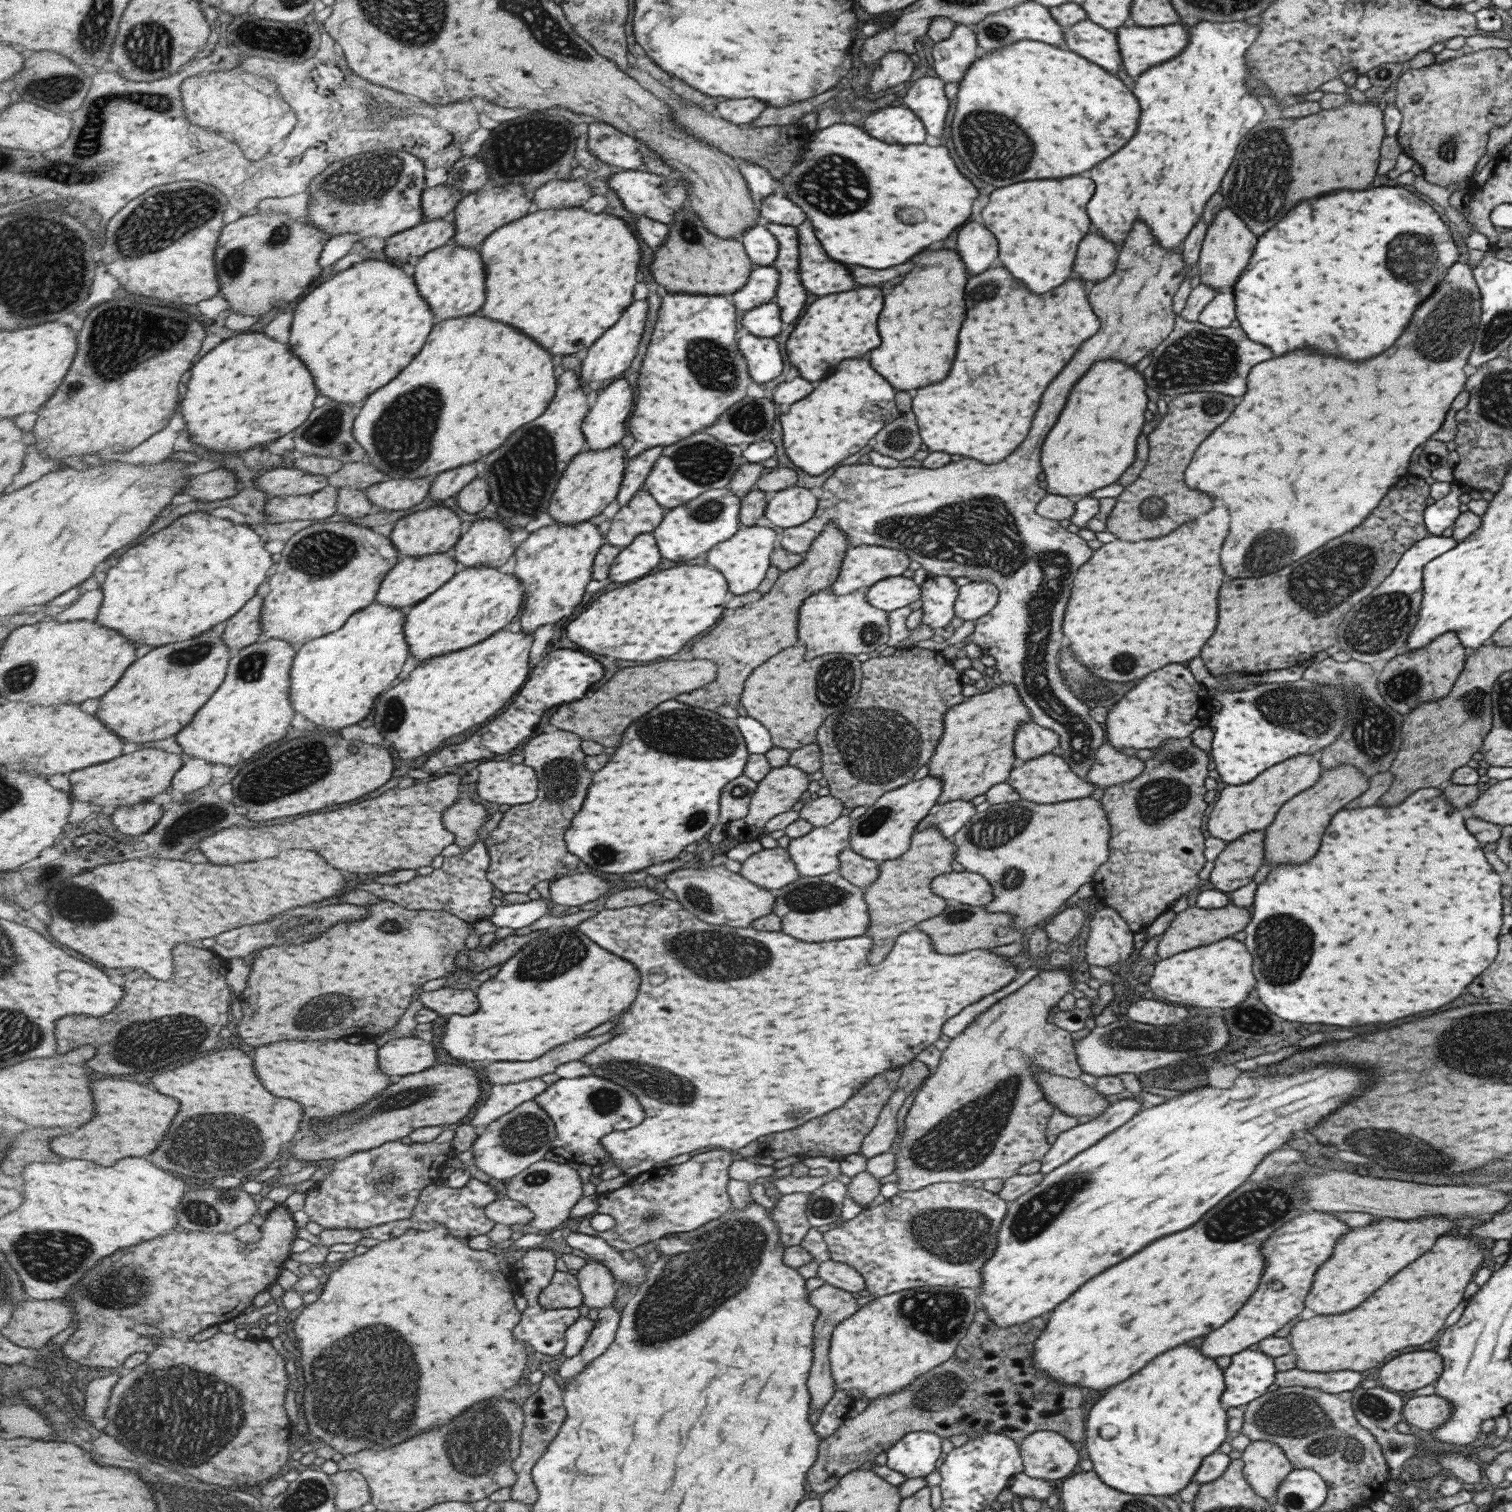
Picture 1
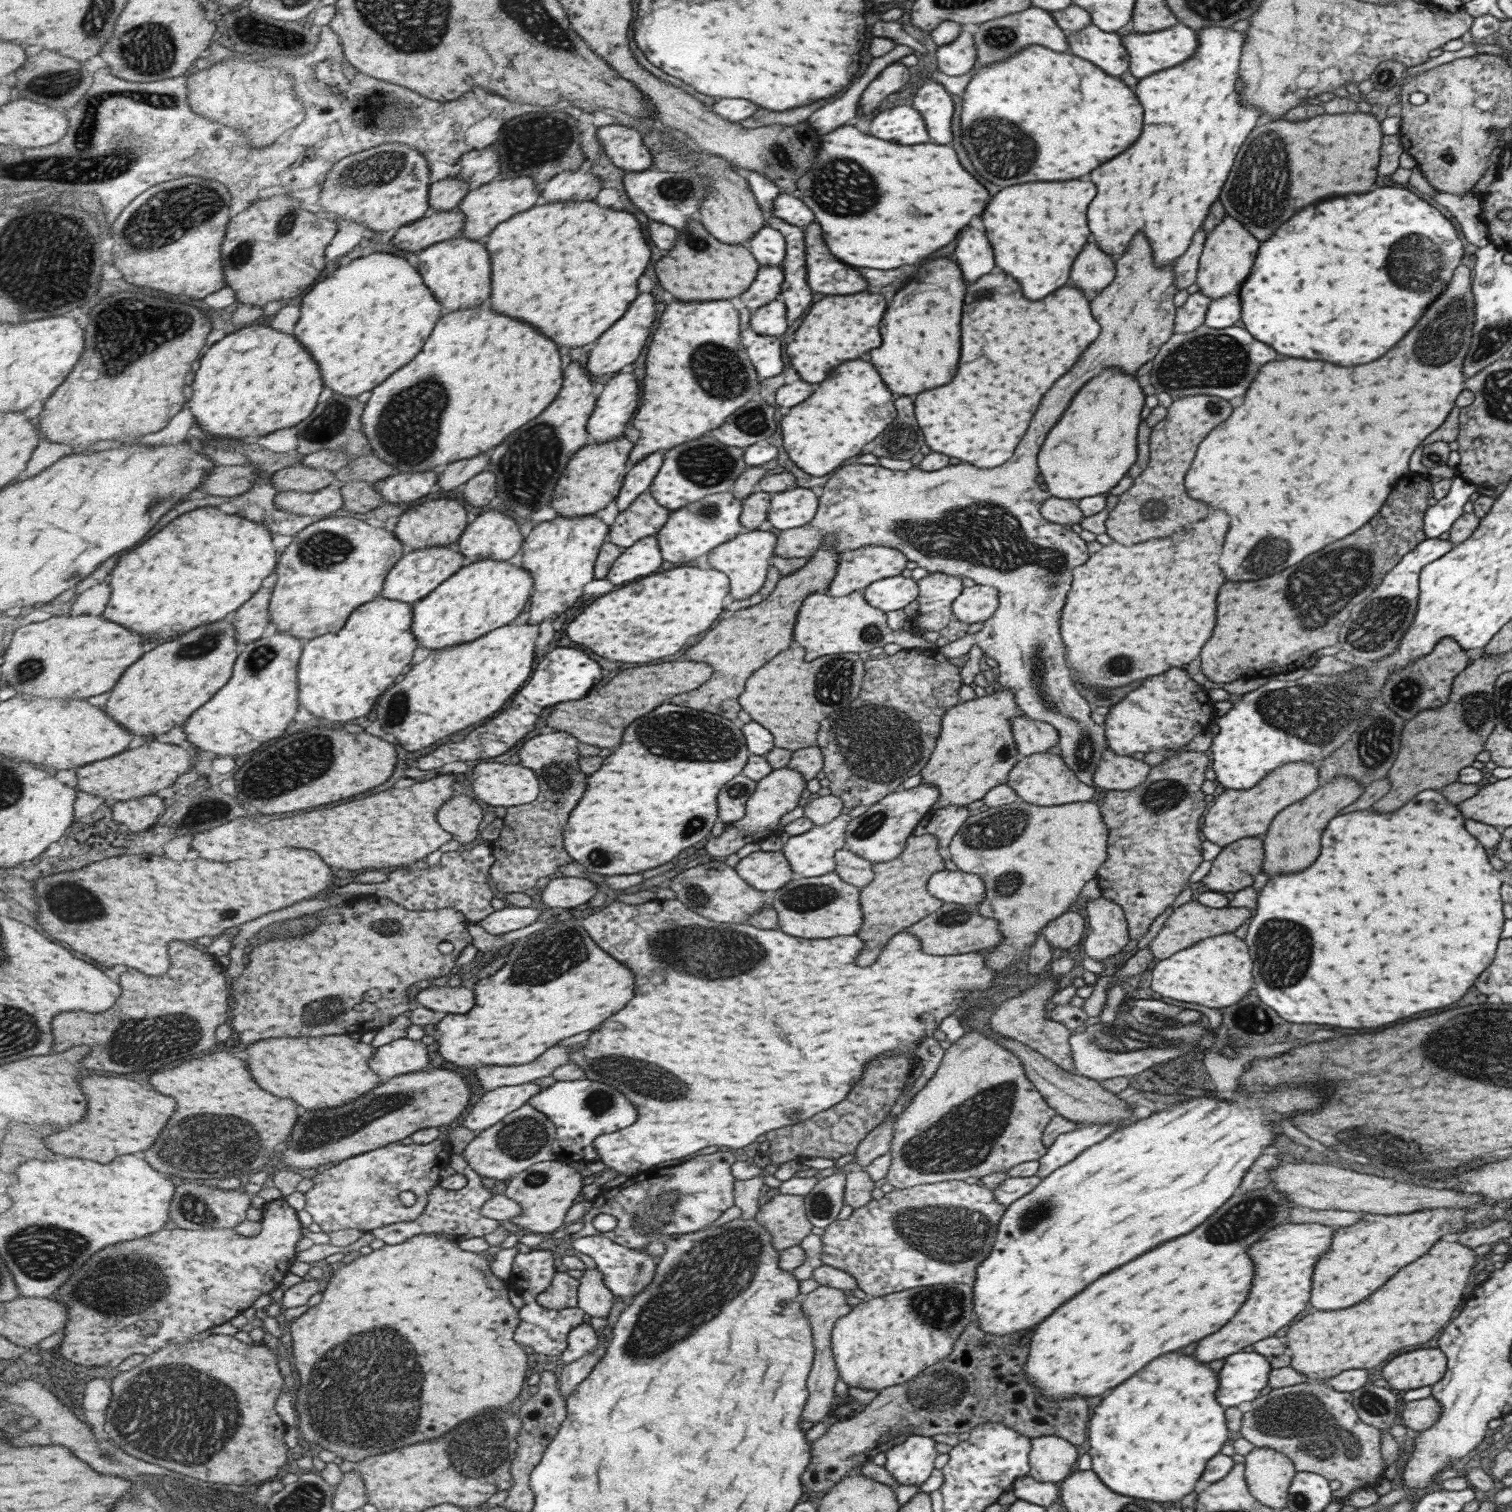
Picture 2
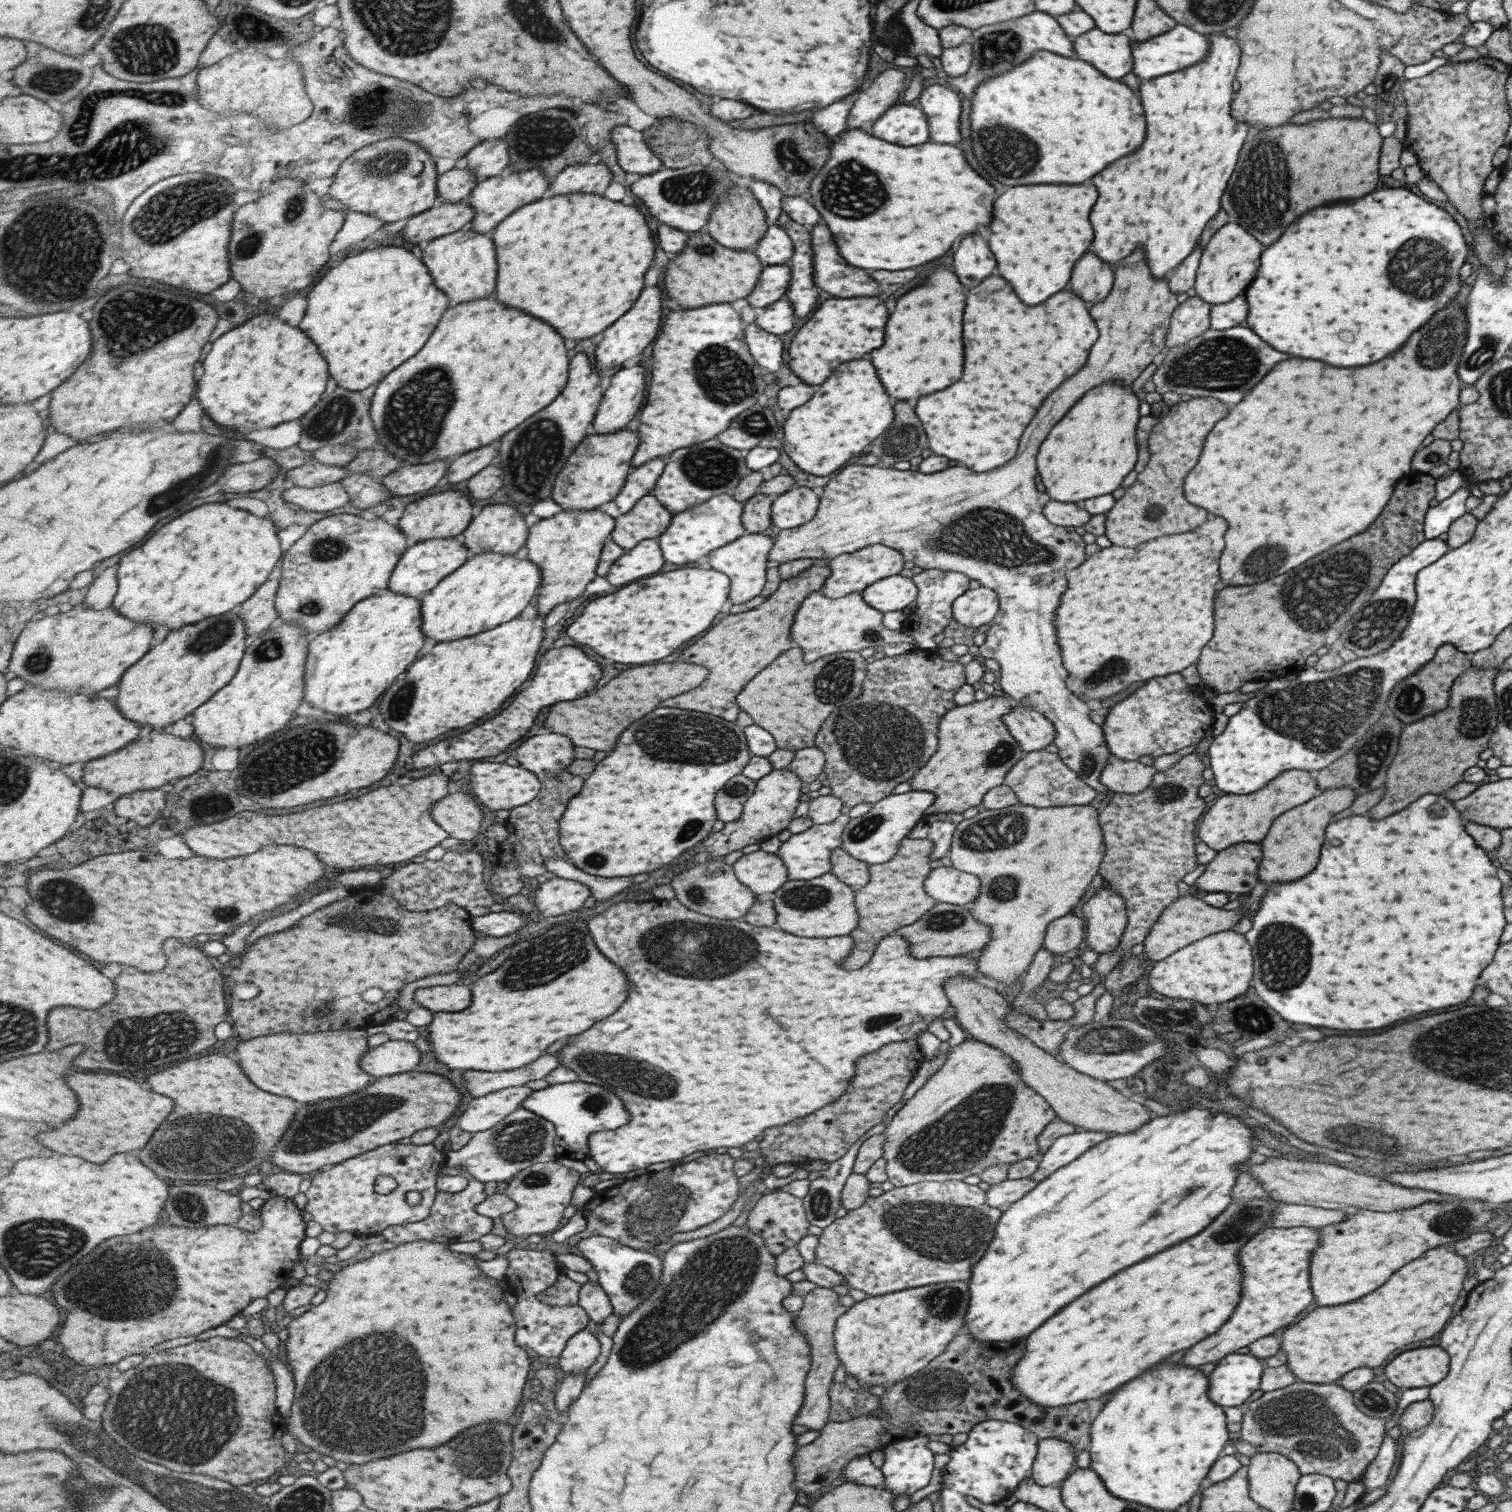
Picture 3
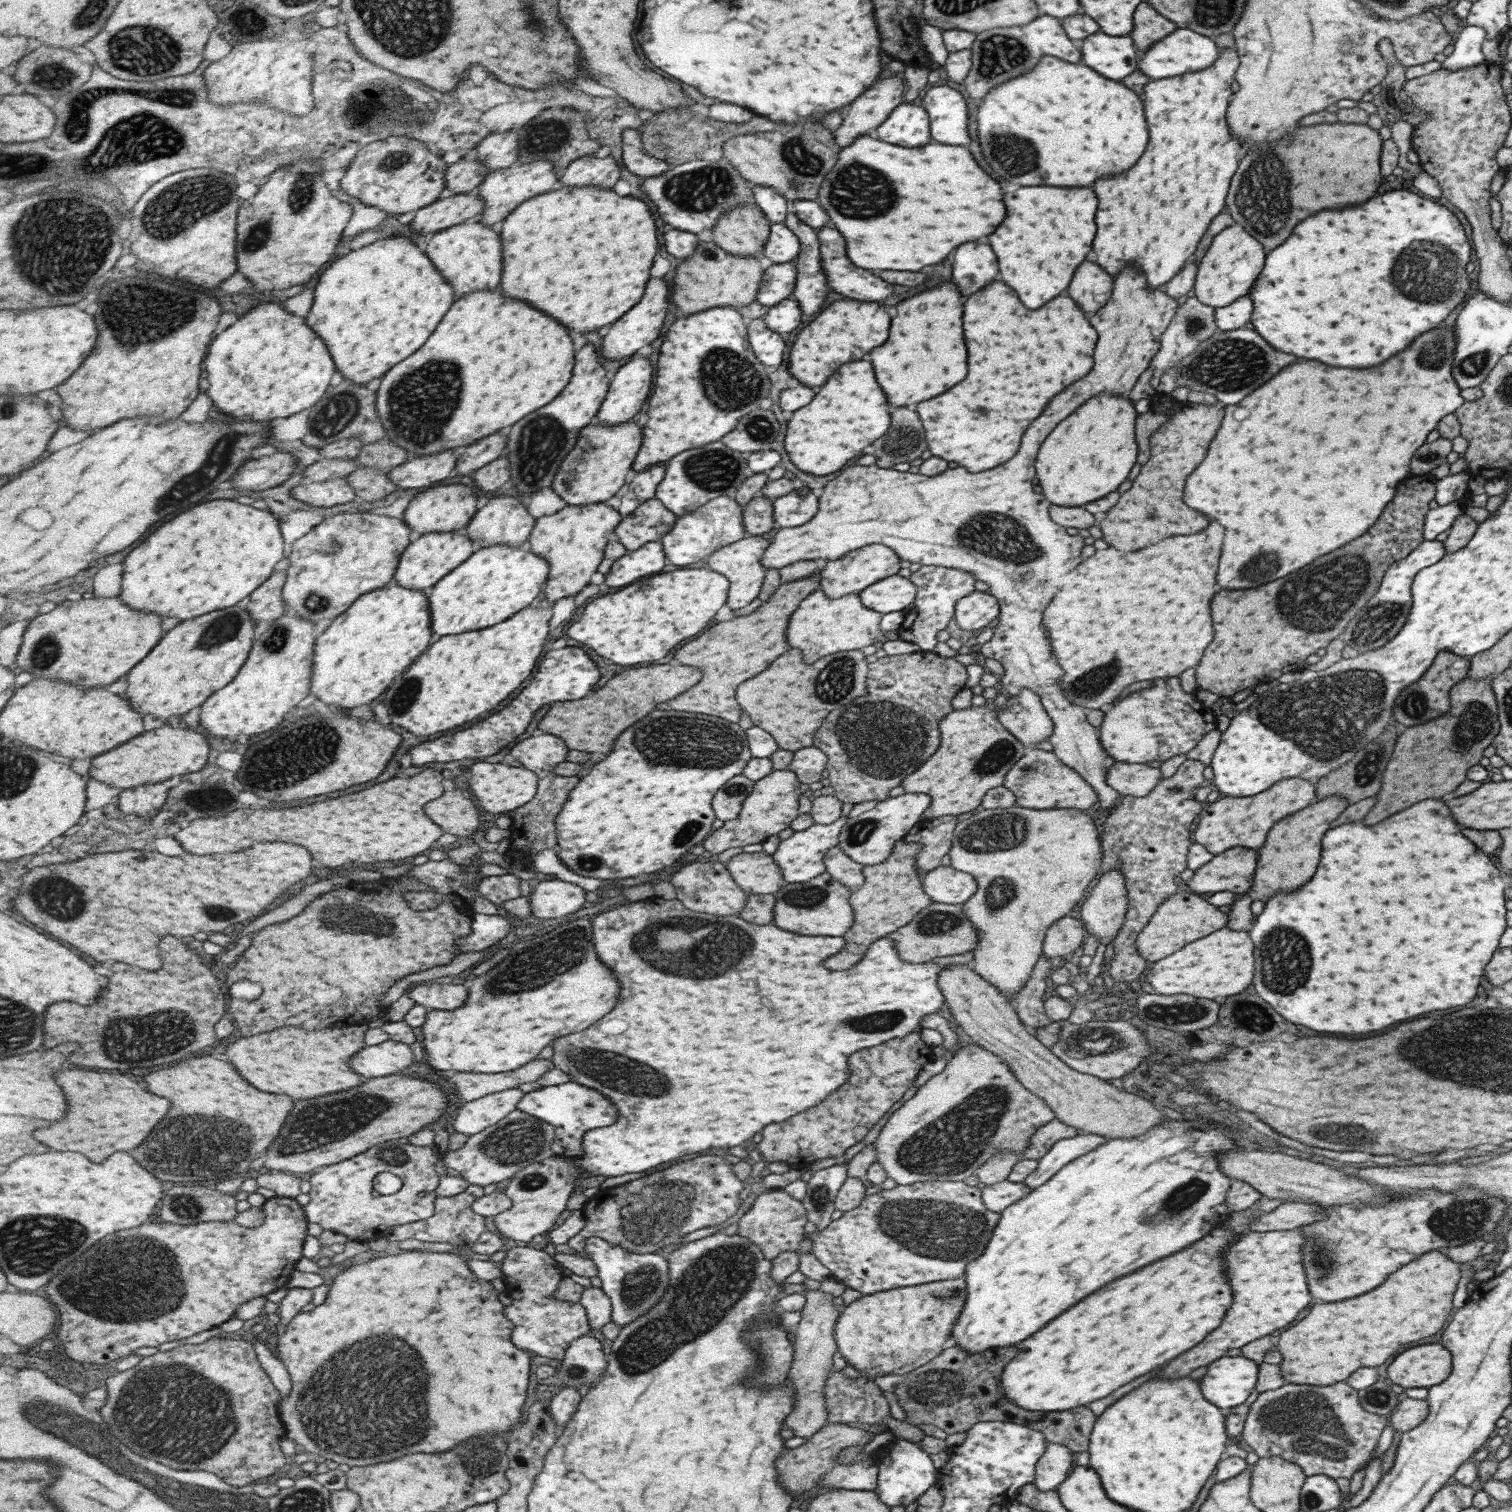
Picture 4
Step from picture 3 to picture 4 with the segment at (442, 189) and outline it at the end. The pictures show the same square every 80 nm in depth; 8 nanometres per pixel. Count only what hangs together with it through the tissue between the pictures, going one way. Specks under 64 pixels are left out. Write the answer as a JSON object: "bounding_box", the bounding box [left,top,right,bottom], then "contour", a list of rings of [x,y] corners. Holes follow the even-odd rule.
{"bounding_box":[447,158,490,194],"contour":[[[480,158],[469,161],[459,159],[448,168],[447,188],[452,189],[454,194],[476,192],[478,186],[490,172],[490,168],[485,166]]]}

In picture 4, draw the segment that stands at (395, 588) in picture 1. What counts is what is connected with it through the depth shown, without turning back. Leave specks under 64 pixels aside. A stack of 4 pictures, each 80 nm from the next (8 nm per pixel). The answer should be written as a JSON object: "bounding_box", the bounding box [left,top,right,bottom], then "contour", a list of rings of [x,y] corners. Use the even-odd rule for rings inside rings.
{"bounding_box":[395,529,479,591],"contour":[[[466,529],[423,534],[405,549],[395,579],[401,586],[411,590],[430,591],[442,578],[468,561],[479,549]]]}

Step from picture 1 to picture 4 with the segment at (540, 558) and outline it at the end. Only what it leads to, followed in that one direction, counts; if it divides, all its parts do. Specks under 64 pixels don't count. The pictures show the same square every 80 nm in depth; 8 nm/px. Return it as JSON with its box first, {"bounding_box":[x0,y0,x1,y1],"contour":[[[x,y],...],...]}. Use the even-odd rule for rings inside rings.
{"bounding_box":[529,502,624,603],"contour":[[[598,502],[585,506],[568,504],[555,514],[536,519],[529,538],[530,546],[536,554],[544,555],[550,564],[549,580],[542,596],[555,603],[567,596],[577,596],[585,586],[589,586],[589,578],[593,578],[593,574],[600,568],[605,558],[605,549],[624,517],[619,510],[607,506],[605,502]]]}

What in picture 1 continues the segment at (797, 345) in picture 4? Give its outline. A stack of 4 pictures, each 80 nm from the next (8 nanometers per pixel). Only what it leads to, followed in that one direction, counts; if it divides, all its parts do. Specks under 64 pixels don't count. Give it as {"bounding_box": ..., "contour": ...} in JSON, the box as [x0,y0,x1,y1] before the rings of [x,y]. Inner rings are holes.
{"bounding_box":[785,286,881,382],"contour":[[[873,286],[847,290],[841,294],[827,294],[817,298],[805,308],[805,318],[797,322],[797,330],[789,334],[785,342],[791,364],[799,370],[799,376],[813,382],[825,376],[827,368],[833,368],[845,358],[859,358],[879,344],[875,320],[881,310],[881,292]]]}

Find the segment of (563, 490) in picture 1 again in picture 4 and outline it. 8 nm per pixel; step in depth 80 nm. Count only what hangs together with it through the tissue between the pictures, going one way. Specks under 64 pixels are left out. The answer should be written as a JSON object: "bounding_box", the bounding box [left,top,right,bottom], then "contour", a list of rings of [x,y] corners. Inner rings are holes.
{"bounding_box":[552,417,643,506],"contour":[[[596,417],[581,431],[577,444],[561,464],[552,488],[571,506],[585,506],[611,500],[627,482],[627,474],[636,464],[641,444],[643,432],[641,426],[637,426],[635,422],[609,426],[608,423],[601,423]]]}

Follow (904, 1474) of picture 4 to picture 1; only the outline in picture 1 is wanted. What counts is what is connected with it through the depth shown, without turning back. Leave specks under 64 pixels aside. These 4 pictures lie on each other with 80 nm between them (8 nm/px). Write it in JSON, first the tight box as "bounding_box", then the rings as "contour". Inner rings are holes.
{"bounding_box":[885,1431,941,1479],"contour":[[[909,1431],[885,1451],[885,1466],[900,1472],[906,1479],[925,1477],[939,1458],[941,1439],[934,1432]]]}

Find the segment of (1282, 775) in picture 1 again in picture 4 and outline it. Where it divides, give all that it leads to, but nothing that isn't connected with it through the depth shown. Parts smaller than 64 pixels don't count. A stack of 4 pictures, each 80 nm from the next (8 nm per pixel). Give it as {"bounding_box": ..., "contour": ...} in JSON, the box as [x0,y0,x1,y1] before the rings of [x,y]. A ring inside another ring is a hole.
{"bounding_box":[1193,778,1316,856],"contour":[[[1284,778],[1253,796],[1221,795],[1216,801],[1204,804],[1198,816],[1199,822],[1195,826],[1193,842],[1203,846],[1212,856],[1236,846],[1257,850],[1264,843],[1267,832],[1273,824],[1314,802],[1316,797],[1314,785],[1314,782],[1305,782],[1301,778],[1289,778],[1289,780]]]}

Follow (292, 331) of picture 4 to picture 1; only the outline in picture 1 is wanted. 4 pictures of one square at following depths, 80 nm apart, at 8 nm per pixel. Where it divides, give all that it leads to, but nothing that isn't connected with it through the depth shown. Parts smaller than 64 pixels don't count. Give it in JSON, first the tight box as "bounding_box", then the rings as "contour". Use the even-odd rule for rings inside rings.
{"bounding_box":[180,331,319,454],"contour":[[[265,331],[242,332],[225,340],[207,356],[203,356],[190,372],[193,374],[190,374],[191,380],[184,386],[186,393],[180,402],[180,411],[186,420],[190,438],[198,447],[222,454],[243,452],[253,446],[266,448],[270,442],[293,432],[315,410],[315,398],[319,396],[309,368],[291,354],[287,344],[269,340]]]}

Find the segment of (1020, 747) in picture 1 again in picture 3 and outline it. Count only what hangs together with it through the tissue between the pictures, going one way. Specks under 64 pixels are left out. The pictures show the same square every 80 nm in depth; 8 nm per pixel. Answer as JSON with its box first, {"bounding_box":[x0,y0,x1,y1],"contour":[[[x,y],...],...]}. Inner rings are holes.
{"bounding_box":[1002,703,1055,753],"contour":[[[1012,703],[1012,711],[1002,716],[1002,721],[1025,753],[1045,748],[1055,736],[1051,722],[1028,706]]]}

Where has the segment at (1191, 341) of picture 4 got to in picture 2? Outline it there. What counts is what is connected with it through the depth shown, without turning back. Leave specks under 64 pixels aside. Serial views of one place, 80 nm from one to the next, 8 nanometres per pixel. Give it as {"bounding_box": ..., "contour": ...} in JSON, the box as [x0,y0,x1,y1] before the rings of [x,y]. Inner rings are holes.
{"bounding_box":[1173,290,1210,334],"contour":[[[1199,290],[1190,294],[1184,304],[1175,311],[1173,334],[1194,332],[1197,326],[1203,325],[1209,301],[1210,298],[1202,295]]]}

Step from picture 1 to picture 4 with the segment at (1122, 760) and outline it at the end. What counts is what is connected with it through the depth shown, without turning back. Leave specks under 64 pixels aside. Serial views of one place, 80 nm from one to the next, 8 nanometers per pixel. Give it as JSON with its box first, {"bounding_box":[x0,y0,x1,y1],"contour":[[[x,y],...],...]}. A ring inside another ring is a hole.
{"bounding_box":[1105,761,1161,796],"contour":[[[1113,761],[1105,773],[1106,783],[1120,795],[1145,796],[1161,777],[1158,768],[1145,763],[1122,763]]]}

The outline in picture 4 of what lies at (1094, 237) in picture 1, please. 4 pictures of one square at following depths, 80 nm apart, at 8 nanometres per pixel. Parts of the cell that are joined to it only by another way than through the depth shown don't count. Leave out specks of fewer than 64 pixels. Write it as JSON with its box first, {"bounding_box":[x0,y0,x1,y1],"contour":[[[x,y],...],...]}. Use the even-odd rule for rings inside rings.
{"bounding_box":[1067,262,1111,312],"contour":[[[1083,262],[1077,266],[1067,294],[1077,302],[1083,312],[1091,312],[1093,308],[1101,308],[1107,302],[1111,292],[1111,276],[1093,262]]]}

